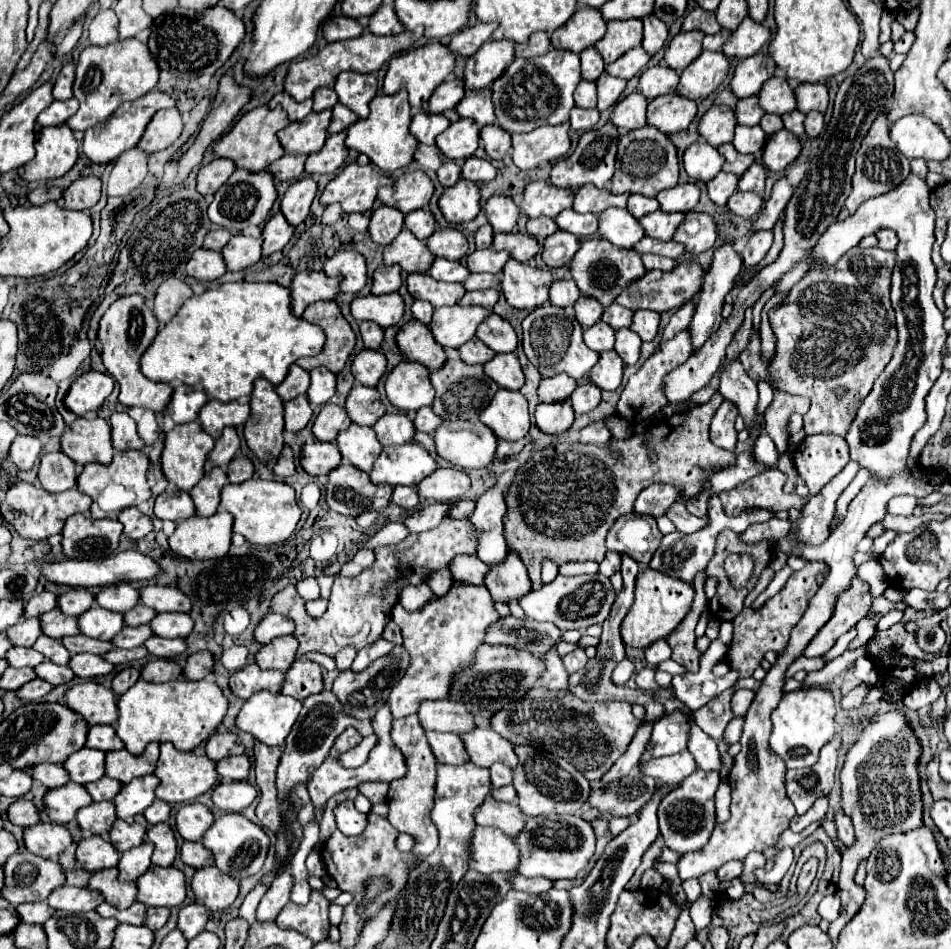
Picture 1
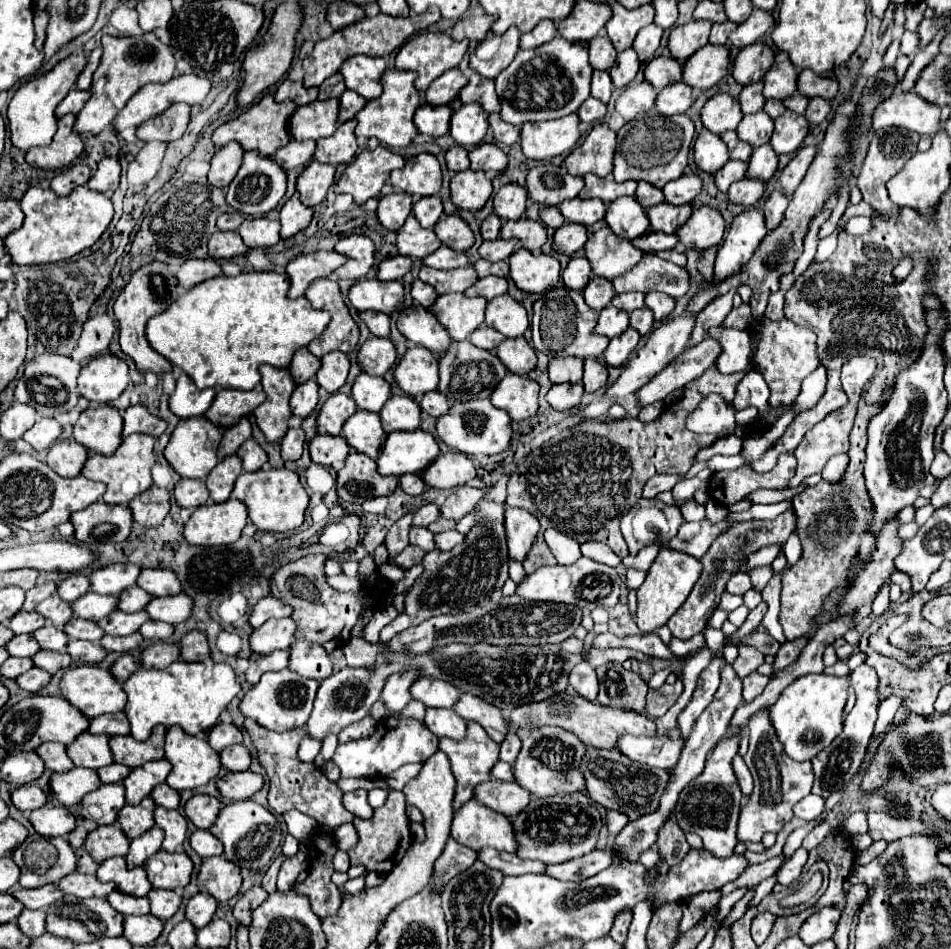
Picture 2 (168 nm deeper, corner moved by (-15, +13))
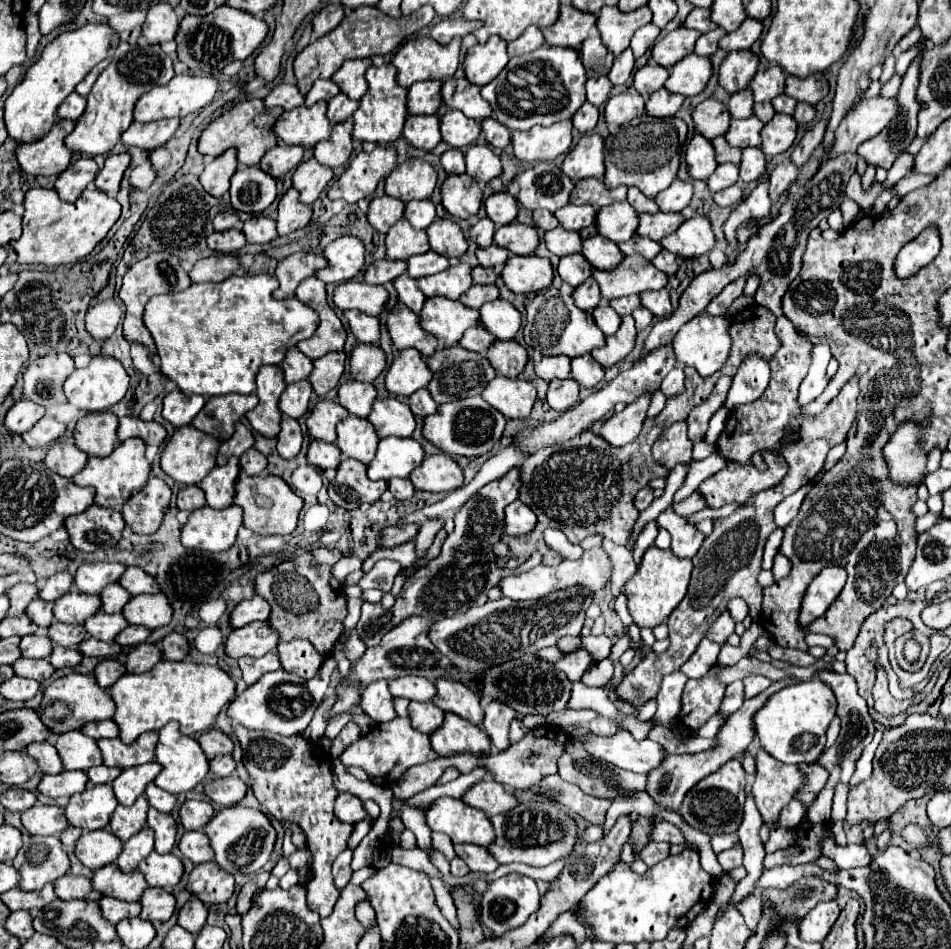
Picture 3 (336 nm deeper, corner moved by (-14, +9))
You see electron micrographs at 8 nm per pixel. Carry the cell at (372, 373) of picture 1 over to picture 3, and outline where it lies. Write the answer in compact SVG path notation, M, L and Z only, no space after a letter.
M358 344L350 354L350 376L358 382L374 382L386 368L386 356L376 344Z

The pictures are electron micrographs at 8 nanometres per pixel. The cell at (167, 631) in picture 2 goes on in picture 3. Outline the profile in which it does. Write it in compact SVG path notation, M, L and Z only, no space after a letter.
M126 626L126 630L122 630L122 634L118 634L118 638L114 640L120 642L120 646L136 646L140 642L146 642L148 636L150 630L144 626Z

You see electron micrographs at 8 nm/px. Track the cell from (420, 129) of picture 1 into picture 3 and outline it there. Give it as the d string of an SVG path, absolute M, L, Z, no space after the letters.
M408 116L402 136L422 150L432 150L440 142L440 122L438 116Z

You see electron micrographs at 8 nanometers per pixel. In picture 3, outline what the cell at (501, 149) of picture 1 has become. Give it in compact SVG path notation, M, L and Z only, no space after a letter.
M484 118L480 122L482 132L486 134L486 142L494 148L506 148L510 144L510 132L506 126L502 126L500 122L496 122L494 118Z

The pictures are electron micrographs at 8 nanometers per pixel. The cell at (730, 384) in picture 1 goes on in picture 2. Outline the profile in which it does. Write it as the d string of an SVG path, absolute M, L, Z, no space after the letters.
M711 328L709 336L721 342L721 356L717 360L717 368L723 374L743 372L751 368L751 336L747 330L735 330L735 328Z

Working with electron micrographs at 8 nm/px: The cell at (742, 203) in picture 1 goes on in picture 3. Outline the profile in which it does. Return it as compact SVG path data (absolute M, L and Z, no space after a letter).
M736 184L714 194L714 202L716 202L718 206L722 206L722 208L724 208L724 206L734 208L734 204L738 204L742 198L744 198L744 192L742 192L740 186L736 186Z

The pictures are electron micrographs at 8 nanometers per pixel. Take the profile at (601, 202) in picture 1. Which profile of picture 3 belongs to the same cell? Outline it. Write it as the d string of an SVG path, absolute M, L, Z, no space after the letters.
M598 178L578 180L570 194L572 204L590 204L594 208L602 208L602 206L608 206L618 200L626 200L626 186L618 186L618 188L610 190Z

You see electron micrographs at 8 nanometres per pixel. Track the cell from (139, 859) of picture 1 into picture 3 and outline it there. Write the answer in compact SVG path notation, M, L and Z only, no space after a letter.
M142 828L140 834L132 836L132 838L124 844L124 848L122 848L122 852L120 852L118 860L116 860L116 866L118 866L122 872L136 870L138 864L140 864L152 850L154 850L154 832L152 832L150 828Z

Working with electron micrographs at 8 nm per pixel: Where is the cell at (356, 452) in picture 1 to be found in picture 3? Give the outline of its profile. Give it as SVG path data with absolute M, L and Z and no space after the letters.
M358 416L344 418L336 426L336 434L338 434L336 444L344 456L360 460L364 464L368 464L374 458L378 436L374 432L374 426L366 418Z

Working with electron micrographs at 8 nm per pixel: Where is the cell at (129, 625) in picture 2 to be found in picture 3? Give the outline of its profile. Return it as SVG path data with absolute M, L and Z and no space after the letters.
M100 610L100 614L94 614L90 618L86 618L84 628L90 636L102 640L102 642L112 642L114 636L124 630L128 626L126 618L122 618L122 614L106 614Z

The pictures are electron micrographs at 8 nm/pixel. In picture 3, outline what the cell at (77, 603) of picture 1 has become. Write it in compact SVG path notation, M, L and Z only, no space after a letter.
M62 572L62 574L54 574L50 576L42 588L38 588L38 598L42 600L56 600L60 596L64 596L66 592L72 590L72 584L74 584L74 578L68 574L68 572Z

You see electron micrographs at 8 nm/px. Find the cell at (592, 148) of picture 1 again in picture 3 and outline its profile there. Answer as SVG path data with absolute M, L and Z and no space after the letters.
M586 134L566 154L562 170L576 182L582 178L604 176L604 144L598 134Z

